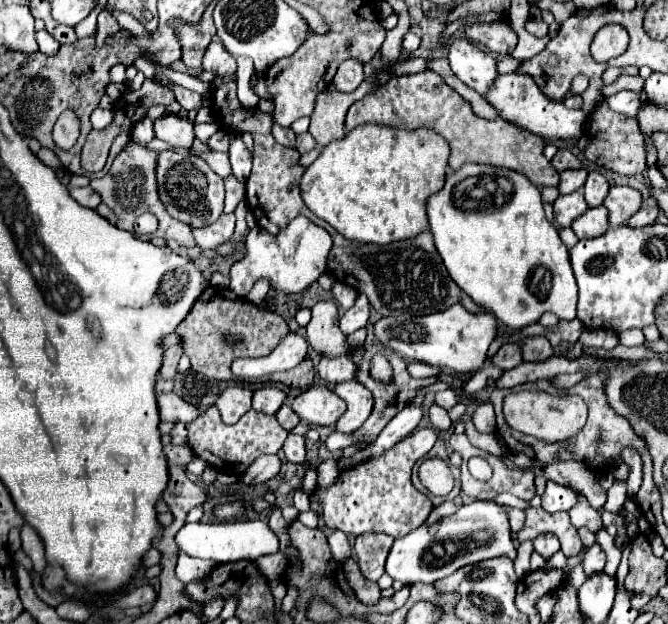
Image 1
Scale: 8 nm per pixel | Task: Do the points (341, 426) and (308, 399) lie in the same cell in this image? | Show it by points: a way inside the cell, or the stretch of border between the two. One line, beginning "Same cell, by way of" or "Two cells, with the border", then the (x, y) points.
Two cells, with the border (332, 386), (333, 392), (339, 398), (342, 398), (346, 404), (345, 413), (337, 420), (335, 425)

